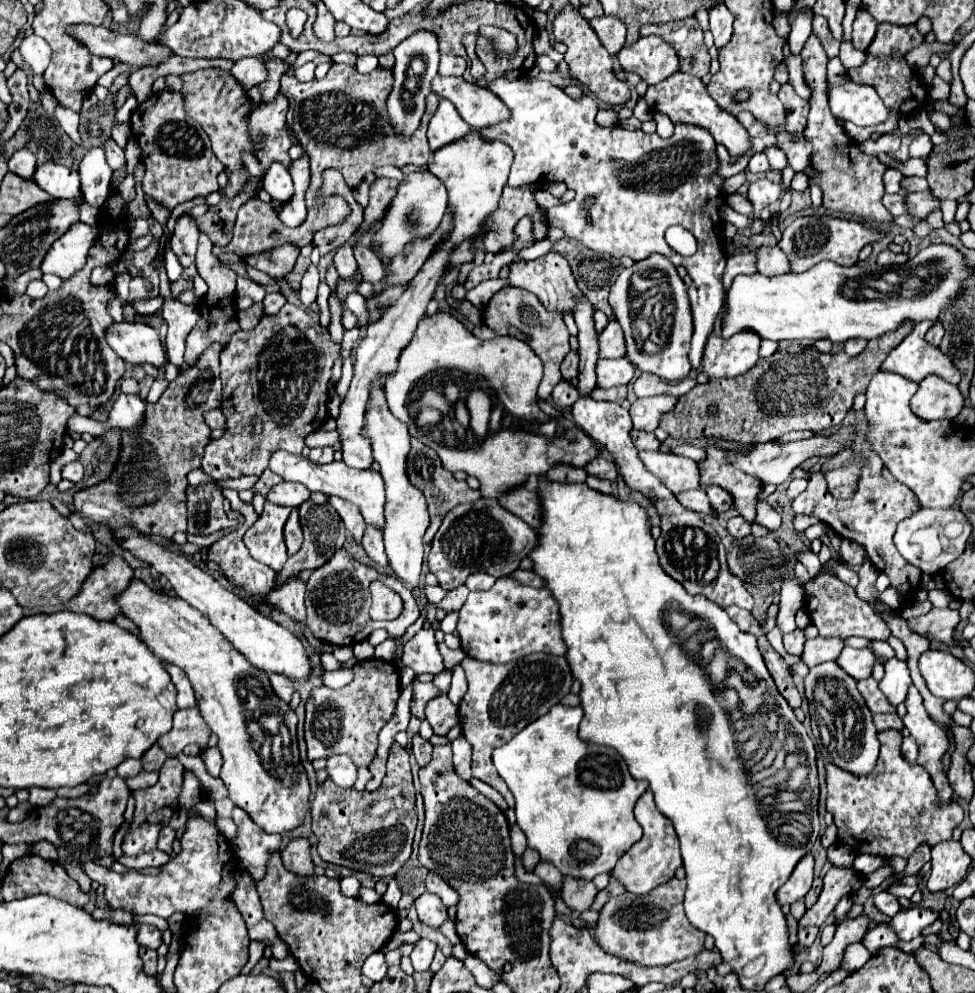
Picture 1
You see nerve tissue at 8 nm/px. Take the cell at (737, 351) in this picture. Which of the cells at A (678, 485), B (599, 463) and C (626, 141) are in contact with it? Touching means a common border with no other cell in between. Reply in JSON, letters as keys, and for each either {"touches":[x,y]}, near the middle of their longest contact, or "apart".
{"A":"apart","B":"apart","C":{"touches":[704,349]}}

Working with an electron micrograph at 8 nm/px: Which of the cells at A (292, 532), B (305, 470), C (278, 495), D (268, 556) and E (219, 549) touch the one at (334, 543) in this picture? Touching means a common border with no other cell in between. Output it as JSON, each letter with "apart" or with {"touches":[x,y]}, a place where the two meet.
{"A":{"touches":[302,533]},"B":{"touches":[320,492]},"C":{"touches":[305,501]},"D":{"touches":[284,564]},"E":{"touches":[275,579]}}

